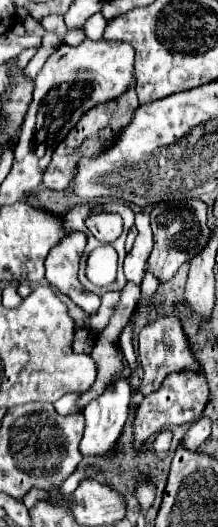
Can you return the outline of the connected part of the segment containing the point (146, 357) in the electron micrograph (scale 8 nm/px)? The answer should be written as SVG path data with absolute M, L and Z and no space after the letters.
M175 314L157 316L155 320L147 322L147 326L143 326L143 330L139 332L139 362L143 368L143 382L141 382L143 394L151 394L159 390L161 382L171 372L185 372L185 370L199 372L199 364L189 348L187 334L181 326L181 320Z

